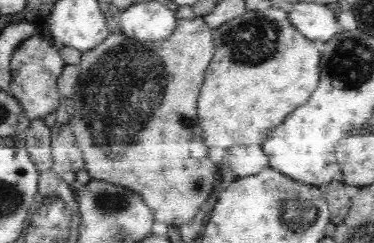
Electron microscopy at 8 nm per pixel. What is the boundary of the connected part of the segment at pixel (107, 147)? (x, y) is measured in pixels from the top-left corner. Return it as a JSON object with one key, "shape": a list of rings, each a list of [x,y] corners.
{"shape":[[[204,16],[177,19],[169,38],[145,43],[125,34],[109,34],[93,49],[83,52],[74,89],[74,115],[70,121],[76,145],[83,153],[84,169],[91,180],[107,181],[139,194],[154,213],[154,221],[179,227],[195,217],[215,189],[215,167],[207,157],[195,115],[203,75],[215,53],[213,30]]]}

